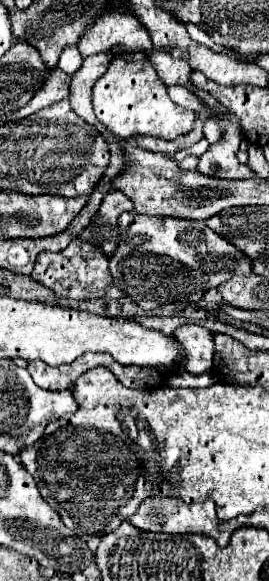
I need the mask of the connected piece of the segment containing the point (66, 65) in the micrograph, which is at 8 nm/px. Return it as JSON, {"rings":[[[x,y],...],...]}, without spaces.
{"rings":[[[70,46],[68,50],[64,50],[64,54],[60,56],[58,68],[60,68],[62,72],[68,72],[68,74],[72,76],[80,66],[82,66],[82,56],[80,56],[80,52],[76,50],[76,46]]]}

